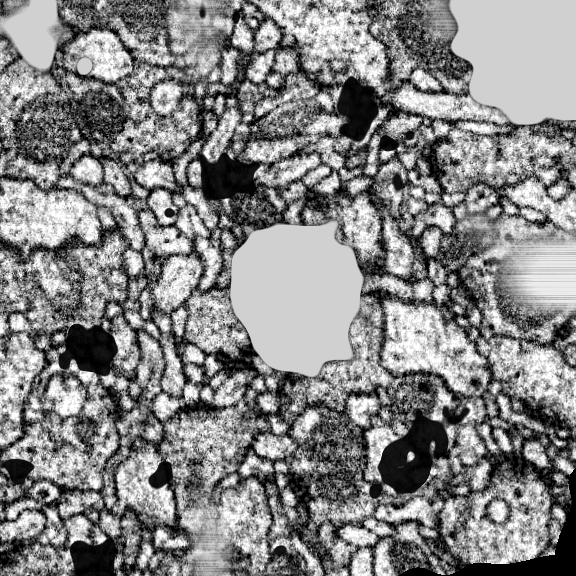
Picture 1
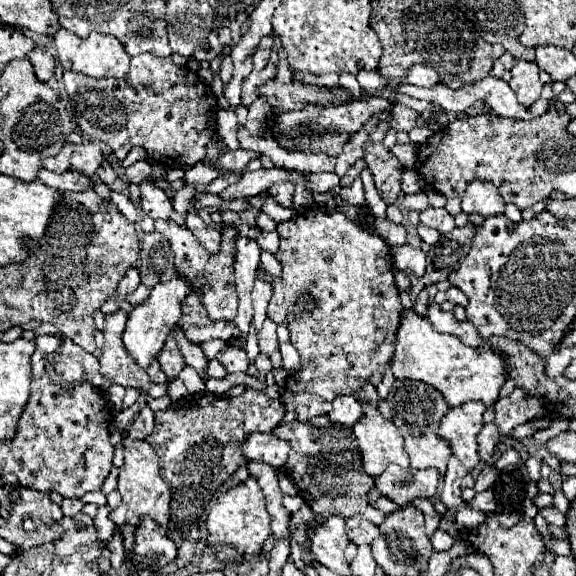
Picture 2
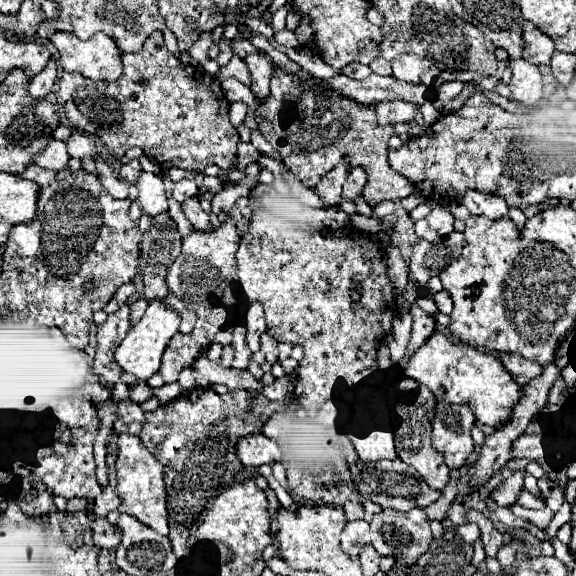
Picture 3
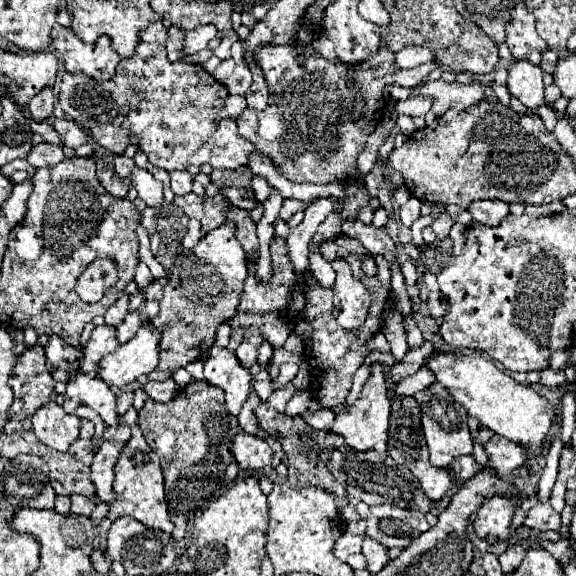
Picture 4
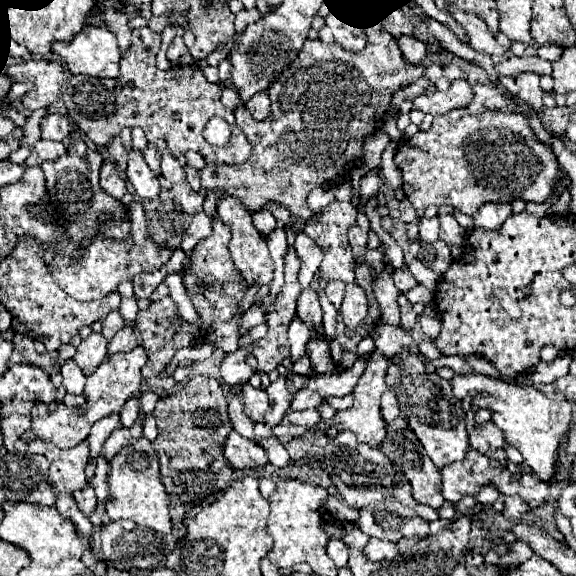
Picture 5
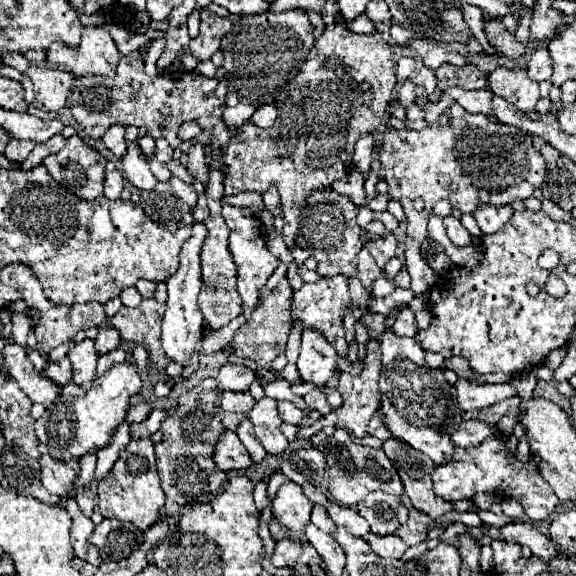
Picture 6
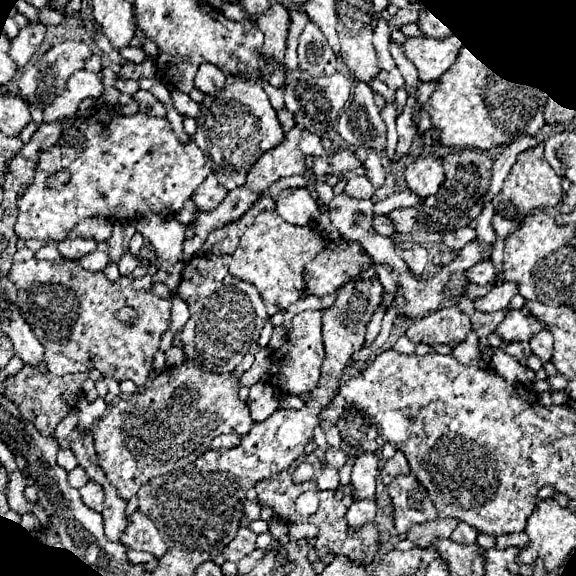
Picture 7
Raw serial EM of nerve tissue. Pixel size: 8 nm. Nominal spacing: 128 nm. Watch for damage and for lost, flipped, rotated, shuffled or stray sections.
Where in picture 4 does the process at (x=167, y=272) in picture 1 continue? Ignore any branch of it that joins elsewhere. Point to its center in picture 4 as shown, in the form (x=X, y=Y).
(x=140, y=356)

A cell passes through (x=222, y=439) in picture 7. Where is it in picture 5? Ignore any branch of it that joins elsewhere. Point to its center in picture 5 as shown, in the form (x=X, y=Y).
(x=260, y=104)

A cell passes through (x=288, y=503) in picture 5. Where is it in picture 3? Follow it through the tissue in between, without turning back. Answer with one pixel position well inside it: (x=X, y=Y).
(x=309, y=541)

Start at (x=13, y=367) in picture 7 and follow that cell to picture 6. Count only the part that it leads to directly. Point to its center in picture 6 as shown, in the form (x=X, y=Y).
(x=474, y=17)

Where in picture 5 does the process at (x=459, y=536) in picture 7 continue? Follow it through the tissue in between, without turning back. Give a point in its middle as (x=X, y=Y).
(x=32, y=129)

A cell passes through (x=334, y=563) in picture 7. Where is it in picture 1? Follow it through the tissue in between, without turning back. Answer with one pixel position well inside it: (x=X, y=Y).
(x=98, y=54)

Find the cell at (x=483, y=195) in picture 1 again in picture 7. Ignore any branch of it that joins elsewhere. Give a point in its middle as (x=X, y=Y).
(x=72, y=249)

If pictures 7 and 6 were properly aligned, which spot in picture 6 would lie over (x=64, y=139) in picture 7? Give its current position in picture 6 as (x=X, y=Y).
(x=556, y=309)

